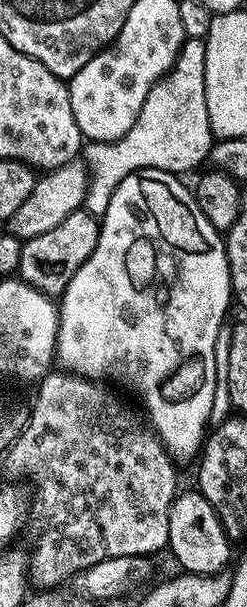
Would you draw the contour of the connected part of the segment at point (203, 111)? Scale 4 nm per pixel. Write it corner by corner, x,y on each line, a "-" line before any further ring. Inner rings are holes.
184,39
173,68
158,80
141,108
137,121
119,140
88,141
83,160
88,167
88,183
84,209
101,220
117,186
139,169
165,169
184,175
210,157
215,137
209,122
205,98
204,39

